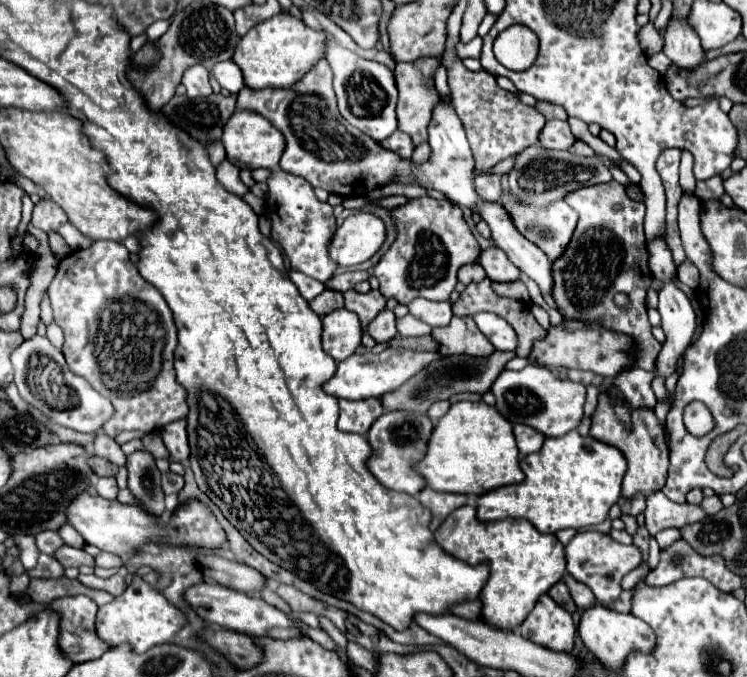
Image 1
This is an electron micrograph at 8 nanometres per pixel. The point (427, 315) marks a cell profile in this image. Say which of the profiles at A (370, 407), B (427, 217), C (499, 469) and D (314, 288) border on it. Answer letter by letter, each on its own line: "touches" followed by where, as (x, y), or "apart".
A: apart
B: touches (427, 298)
C: apart
D: apart

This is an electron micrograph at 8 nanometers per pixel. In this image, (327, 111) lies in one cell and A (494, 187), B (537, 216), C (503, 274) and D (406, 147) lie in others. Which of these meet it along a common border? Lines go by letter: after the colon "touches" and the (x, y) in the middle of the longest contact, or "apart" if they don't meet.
A: touches (480, 195)
B: touches (521, 233)
C: touches (508, 258)
D: touches (394, 151)

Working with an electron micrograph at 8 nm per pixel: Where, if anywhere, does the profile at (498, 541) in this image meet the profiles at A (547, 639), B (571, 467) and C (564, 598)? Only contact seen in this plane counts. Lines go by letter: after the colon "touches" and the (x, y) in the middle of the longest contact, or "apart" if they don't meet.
A: touches (531, 609)
B: touches (513, 518)
C: touches (554, 584)

